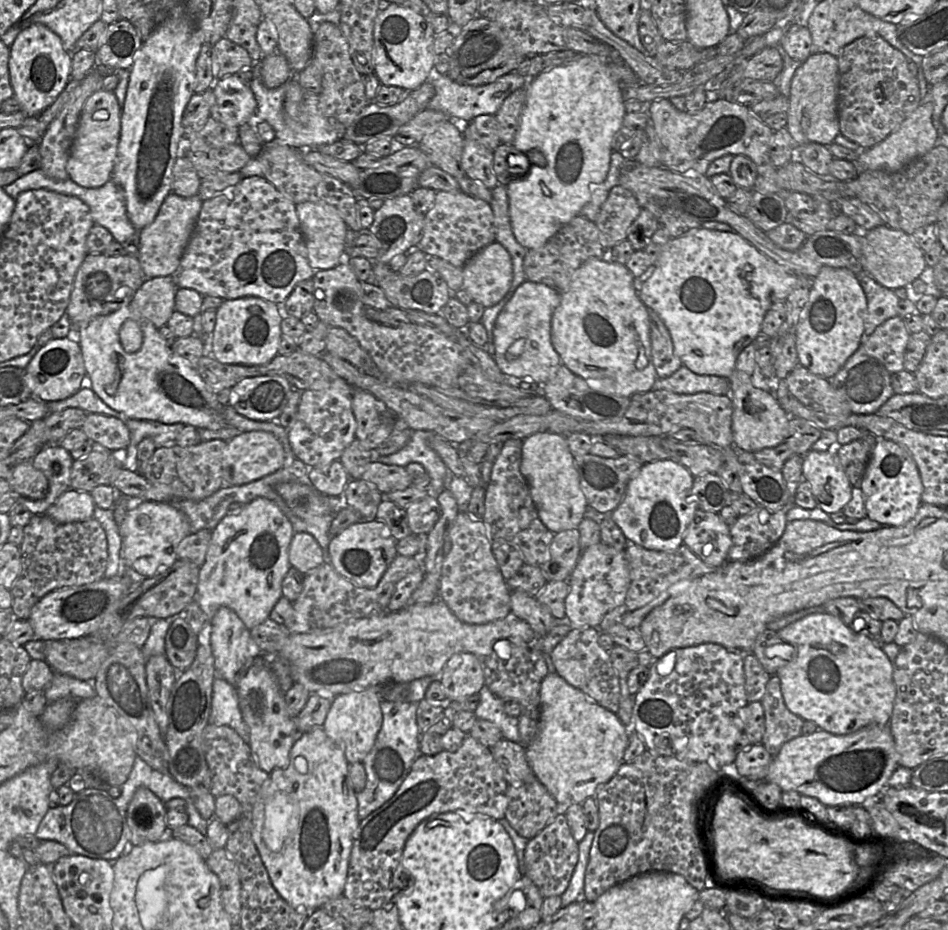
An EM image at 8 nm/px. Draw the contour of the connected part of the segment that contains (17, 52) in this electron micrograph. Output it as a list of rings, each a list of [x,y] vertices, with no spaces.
[[[35,23],[22,30],[10,46],[9,74],[14,96],[20,104],[20,111],[29,117],[38,117],[54,103],[71,79],[72,52],[68,52],[61,38],[44,24]]]

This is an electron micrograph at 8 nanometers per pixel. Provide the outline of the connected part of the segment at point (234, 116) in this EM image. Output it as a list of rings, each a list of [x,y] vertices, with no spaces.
[[[237,75],[217,79],[211,88],[215,103],[210,116],[214,119],[236,127],[254,119],[257,108],[254,93]]]

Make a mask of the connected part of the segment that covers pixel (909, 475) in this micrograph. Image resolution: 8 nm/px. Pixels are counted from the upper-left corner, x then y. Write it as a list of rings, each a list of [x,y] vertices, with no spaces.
[[[876,438],[876,444],[872,449],[859,487],[864,495],[867,517],[885,527],[905,525],[913,519],[922,504],[923,484],[916,462],[906,448],[885,438]]]

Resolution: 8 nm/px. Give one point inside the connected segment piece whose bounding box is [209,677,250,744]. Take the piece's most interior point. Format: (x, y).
(225, 710)

